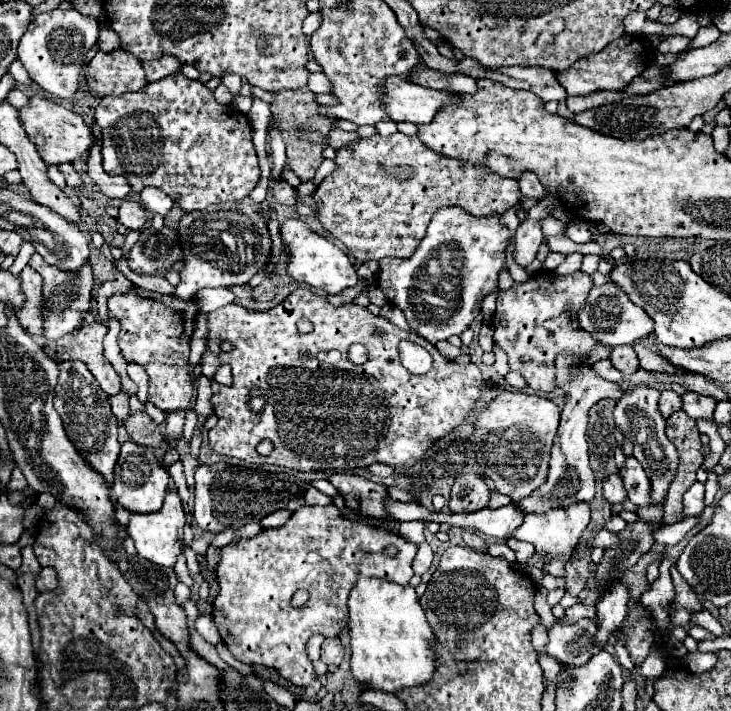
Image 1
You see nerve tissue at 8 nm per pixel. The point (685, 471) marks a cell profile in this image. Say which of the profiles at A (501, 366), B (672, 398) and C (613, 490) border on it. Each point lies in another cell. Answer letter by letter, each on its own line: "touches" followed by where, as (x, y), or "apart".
A: apart
B: touches (673, 413)
C: apart

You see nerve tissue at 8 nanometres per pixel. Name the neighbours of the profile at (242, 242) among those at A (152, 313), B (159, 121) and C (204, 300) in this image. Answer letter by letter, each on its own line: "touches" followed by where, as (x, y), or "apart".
A: touches (183, 299)
B: touches (215, 204)
C: touches (211, 287)

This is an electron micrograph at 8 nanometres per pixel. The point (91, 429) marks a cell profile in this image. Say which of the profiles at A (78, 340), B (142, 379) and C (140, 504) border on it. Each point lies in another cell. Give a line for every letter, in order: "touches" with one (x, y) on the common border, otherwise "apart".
A: touches (90, 373)
B: apart
C: touches (114, 466)

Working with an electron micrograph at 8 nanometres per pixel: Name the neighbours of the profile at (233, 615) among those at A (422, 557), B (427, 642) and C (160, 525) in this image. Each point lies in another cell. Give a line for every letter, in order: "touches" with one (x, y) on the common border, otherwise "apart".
A: touches (413, 559)
B: touches (368, 577)
C: apart

